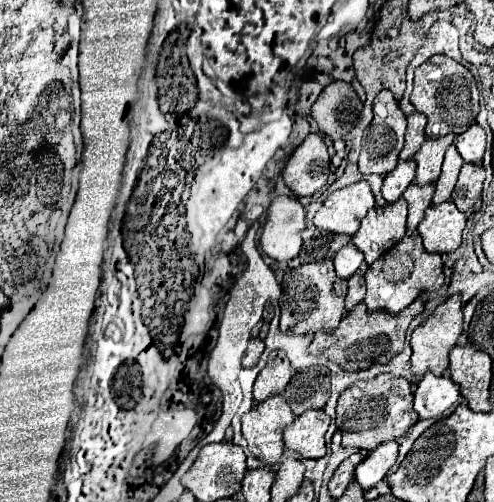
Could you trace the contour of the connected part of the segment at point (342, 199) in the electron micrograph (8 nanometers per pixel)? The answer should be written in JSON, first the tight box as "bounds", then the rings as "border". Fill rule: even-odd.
{"bounds":[314,180,374,236],"border":[[[360,180],[332,192],[314,216],[314,226],[332,234],[354,236],[366,212],[374,208],[374,194],[368,182]]]}

